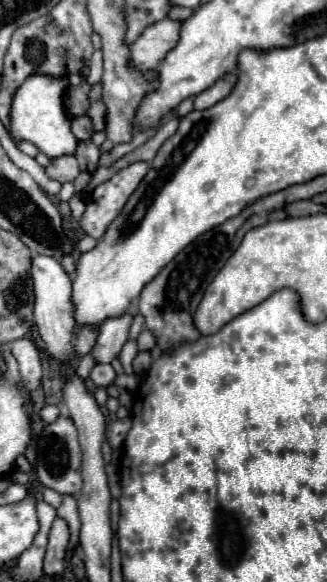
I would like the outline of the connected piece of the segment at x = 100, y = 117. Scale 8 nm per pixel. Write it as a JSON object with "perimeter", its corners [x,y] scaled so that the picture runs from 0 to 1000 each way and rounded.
{"perimeter":[[[294,170],[294,174],[275,177],[269,198],[281,204],[287,225],[318,225],[318,215],[324,215],[324,180],[318,180],[312,170]]]}

